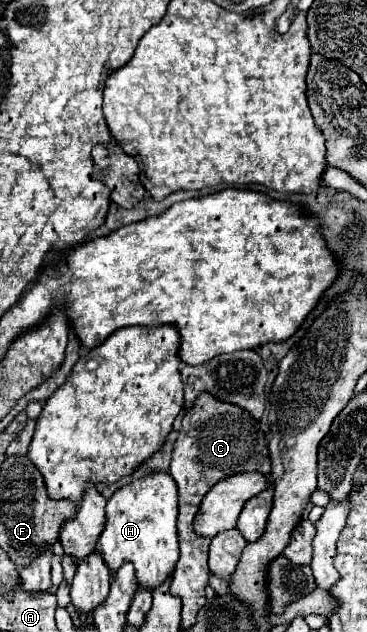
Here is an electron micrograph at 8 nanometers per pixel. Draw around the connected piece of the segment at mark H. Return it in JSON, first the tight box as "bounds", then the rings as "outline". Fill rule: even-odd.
{"bounds":[99,472,179,588],"outline":[[[153,472],[119,488],[107,500],[107,522],[99,536],[103,560],[115,572],[123,562],[133,562],[139,584],[157,588],[175,568],[179,558],[177,546],[177,484],[169,472]]]}

